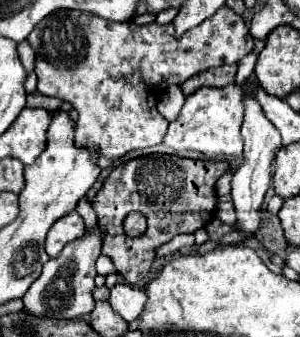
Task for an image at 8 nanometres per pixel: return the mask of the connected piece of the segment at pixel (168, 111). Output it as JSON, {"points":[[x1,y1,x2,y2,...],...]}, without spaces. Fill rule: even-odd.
{"points":[[171,85,167,91,161,93,161,97,157,101,157,109,167,121,175,121,183,109,183,101,185,101,185,97,183,97,179,85]]}

